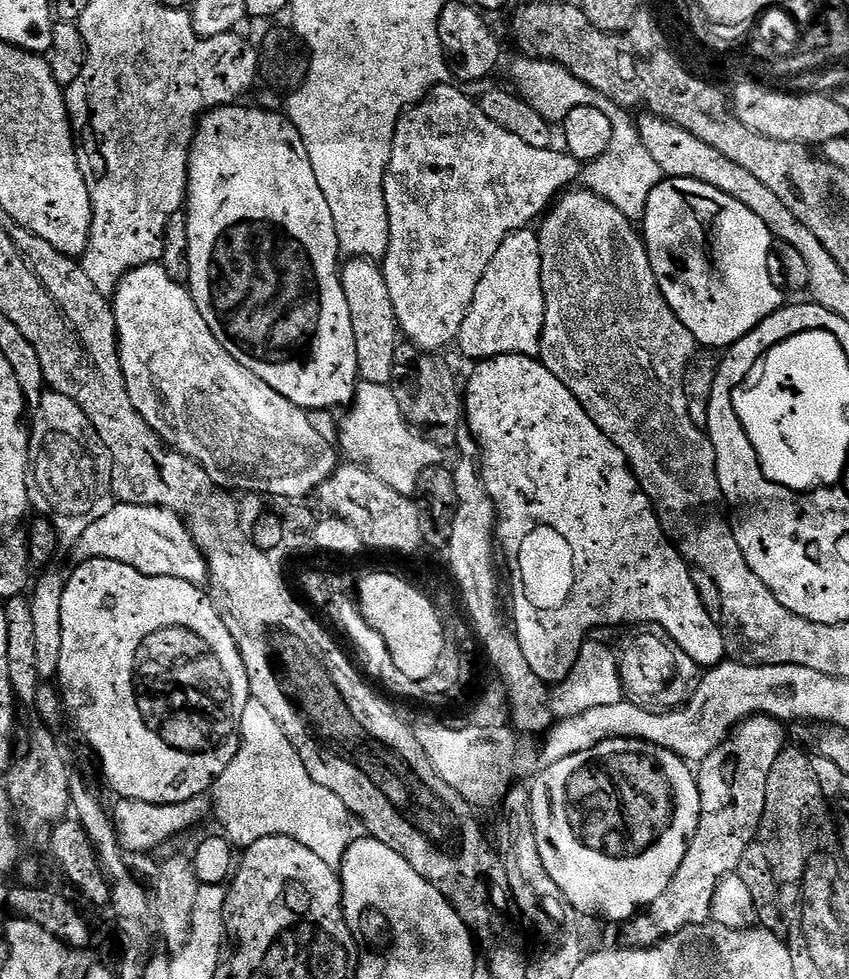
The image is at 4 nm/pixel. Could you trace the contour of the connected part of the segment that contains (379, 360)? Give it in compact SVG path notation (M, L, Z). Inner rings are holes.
M365 256L345 259L340 269L340 285L342 294L346 294L346 306L350 306L350 318L354 322L354 350L358 350L359 379L391 385L398 347L398 325L394 302L390 302L390 290L386 290L383 267Z

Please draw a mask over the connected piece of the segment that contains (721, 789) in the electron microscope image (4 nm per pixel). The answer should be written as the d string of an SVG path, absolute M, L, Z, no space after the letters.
M749 716L728 733L714 754L699 761L696 785L700 791L700 825L688 842L682 866L678 866L670 886L654 898L643 914L623 925L628 939L625 941L631 947L649 948L686 926L711 921L718 882L733 875L742 854L746 854L746 846L757 843L766 810L766 782L786 747L784 728L773 716Z

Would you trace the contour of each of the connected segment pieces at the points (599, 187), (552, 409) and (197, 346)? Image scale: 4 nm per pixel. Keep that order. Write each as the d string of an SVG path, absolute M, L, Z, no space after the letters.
M527 59L516 60L512 64L512 80L516 83L515 91L530 107L544 113L548 121L562 122L570 114L570 110L582 106L602 110L602 114L610 118L612 127L610 146L606 154L583 165L579 183L587 191L606 198L612 206L618 206L618 210L622 210L622 214L626 214L628 220L643 221L646 214L646 202L650 202L650 194L654 194L654 190L660 184L662 173L658 162L650 158L650 150L642 146L640 131L636 128L636 121L630 115L629 109L621 108L613 100L607 100L602 94L598 94L598 90L574 78L570 70L566 70L554 60Z
M505 355L481 360L474 368L476 369L468 380L468 388L466 384L466 391L462 396L462 408L466 413L466 427L470 429L476 444L480 447L486 490L496 507L496 536L499 547L500 544L504 547L503 559L504 556L508 559L508 568L512 571L511 623L522 646L522 654L526 654L526 662L530 662L530 670L534 670L534 674L538 674L538 678L542 678L549 686L561 684L570 674L570 670L574 670L574 662L578 662L578 654L589 639L590 632L598 627L620 628L625 626L624 624L655 626L670 638L674 638L674 642L678 642L678 646L682 646L682 650L686 650L686 654L690 654L690 658L694 658L694 662L700 665L701 669L707 670L725 663L724 629L718 620L707 612L706 600L700 597L700 592L692 581L693 569L662 530L656 511L652 509L651 502L640 489L640 484L636 481L636 476L622 450L618 450L618 446L614 446L614 442L610 442L610 438L602 434L602 430L588 417L584 407L574 398L574 394L561 380L554 378L554 374L550 374L550 370L545 364L541 364L539 359L531 356Z
M163 263L143 264L134 270L130 270L120 279L119 284L116 286L116 291L111 293L110 303L114 322L116 323L116 343L120 356L120 366L134 410L138 410L138 414L142 414L145 422L159 434L161 440L169 448L178 449L182 455L200 463L206 470L206 474L210 474L210 478L215 484L220 485L225 490L240 488L238 490L241 493L261 493L268 498L270 496L284 496L280 498L288 502L296 502L301 498L308 498L304 496L310 495L311 492L313 495L319 489L320 483L323 480L327 480L336 471L338 452L333 441L331 444L308 421L309 413L305 409L294 406L294 402L282 398L282 394L278 394L278 390L266 386L266 382L262 382L262 378L258 378L258 374L246 370L246 366L242 366L242 362L238 362L234 358L230 358L230 354L226 354L226 350L220 345L218 338L214 338L214 334L210 334L210 326L206 326L206 322L194 302L191 291L185 285L174 283L170 278L170 274L166 274Z

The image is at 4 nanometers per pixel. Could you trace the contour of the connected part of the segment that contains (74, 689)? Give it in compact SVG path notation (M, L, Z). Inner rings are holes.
M85 560L75 565L77 568L73 570L64 581L64 593L62 594L62 658L58 658L58 670L56 676L58 683L58 691L62 697L63 707L72 715L72 720L76 723L76 728L82 735L88 739L90 747L96 751L96 756L100 759L100 764L104 767L104 776L108 779L108 784L117 792L117 797L126 800L137 800L138 802L150 802L151 804L177 804L178 802L186 802L186 798L194 798L195 796L205 795L215 784L217 778L222 774L222 770L226 770L226 766L230 766L230 762L234 762L234 758L240 749L240 723L242 722L242 710L246 710L250 699L250 682L246 674L246 666L242 662L242 654L238 654L238 646L234 642L234 638L230 638L230 630L226 630L226 622L222 622L222 618L218 618L218 610L214 610L212 600L208 596L207 591L203 587L191 584L190 582L182 582L182 578L166 578L165 576L147 576L138 570L134 570L130 566L126 566L122 562L114 562L113 560Z

